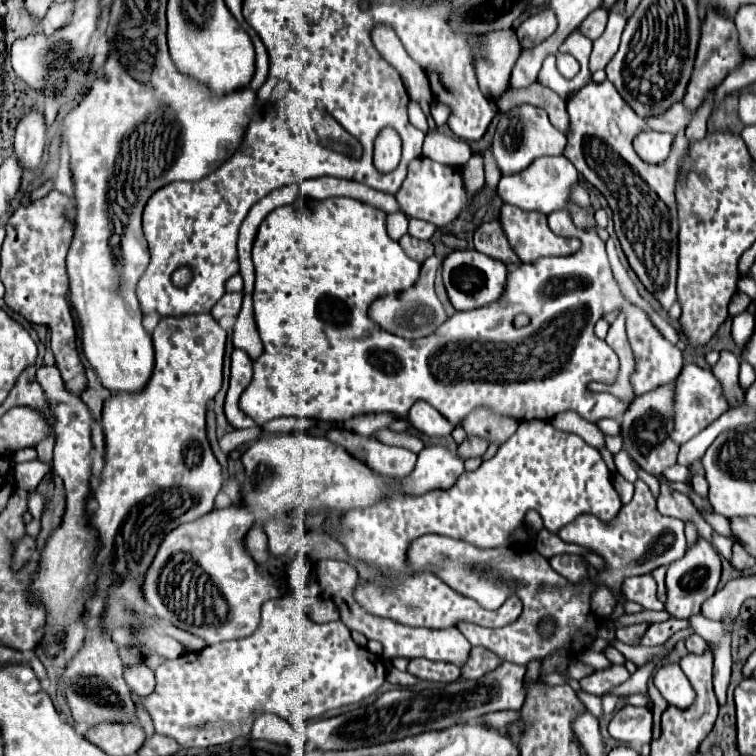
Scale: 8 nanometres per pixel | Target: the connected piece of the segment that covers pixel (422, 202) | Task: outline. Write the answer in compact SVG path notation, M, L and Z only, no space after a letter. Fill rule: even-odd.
M418 157L408 163L408 175L406 175L400 191L396 193L396 201L406 217L430 219L430 223L434 223L438 227L444 227L450 221L454 221L460 215L460 211L468 205L468 201L472 201L474 197L476 197L476 193L466 189L460 167L442 165L442 163L430 161L426 157Z

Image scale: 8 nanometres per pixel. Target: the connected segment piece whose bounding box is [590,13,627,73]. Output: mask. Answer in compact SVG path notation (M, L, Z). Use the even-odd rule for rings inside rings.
M620 13L608 15L608 25L606 25L604 33L594 41L594 49L590 55L590 73L604 69L606 63L616 55L618 45L620 45L620 35L622 35L626 23L626 17Z

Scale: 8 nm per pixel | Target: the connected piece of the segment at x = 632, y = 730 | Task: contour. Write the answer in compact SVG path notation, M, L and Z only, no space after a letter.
M626 705L618 713L614 713L608 733L622 743L632 747L642 747L652 741L652 713L646 707Z

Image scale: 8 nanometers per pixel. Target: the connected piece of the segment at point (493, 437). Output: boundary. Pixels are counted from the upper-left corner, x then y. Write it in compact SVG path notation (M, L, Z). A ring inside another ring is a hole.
M476 409L466 417L464 431L468 435L476 435L486 439L488 443L502 445L506 443L518 429L520 421L514 421L512 417L494 417L488 409Z

